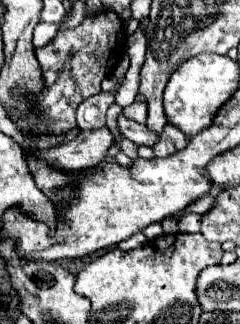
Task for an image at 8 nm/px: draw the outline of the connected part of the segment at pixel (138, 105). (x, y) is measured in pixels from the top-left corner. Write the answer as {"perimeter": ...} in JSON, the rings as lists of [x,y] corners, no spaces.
{"perimeter":[[[135,100],[131,106],[123,108],[123,116],[127,116],[129,120],[135,120],[139,124],[145,124],[145,120],[147,120],[147,104],[145,104],[145,100]]]}

